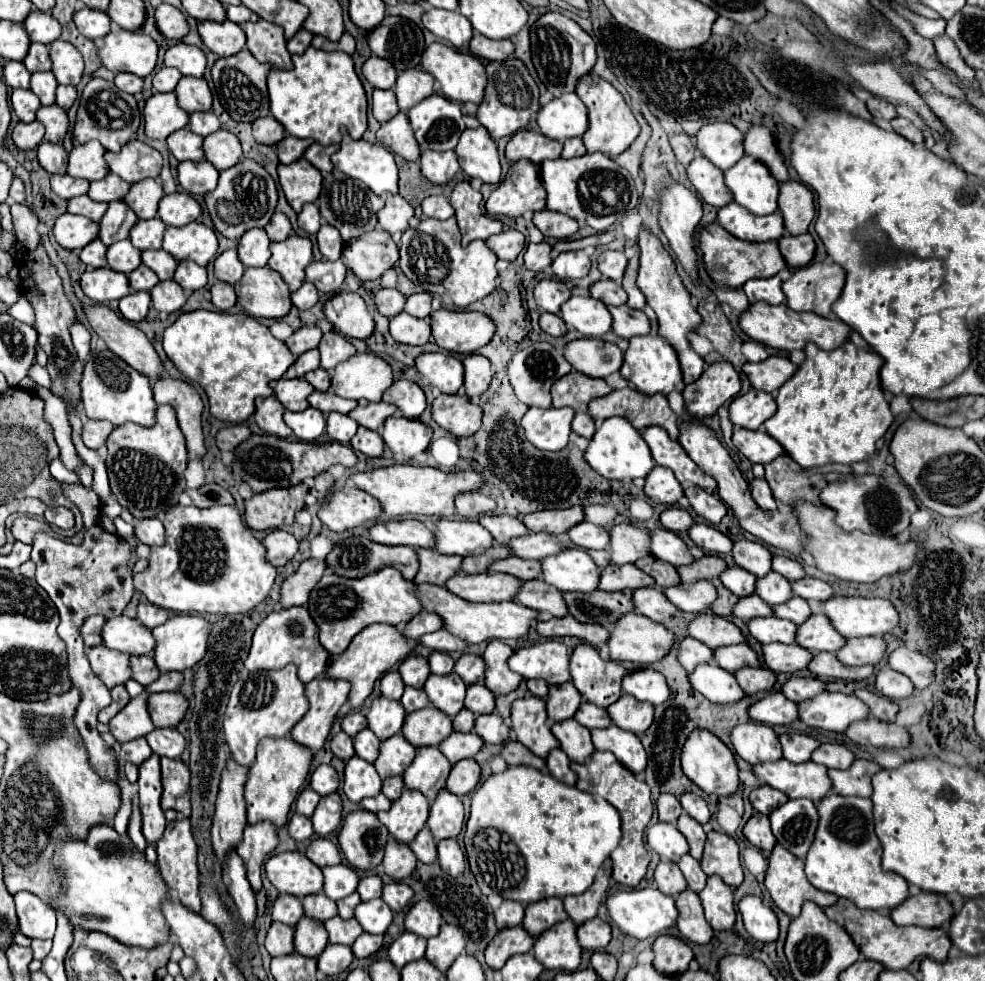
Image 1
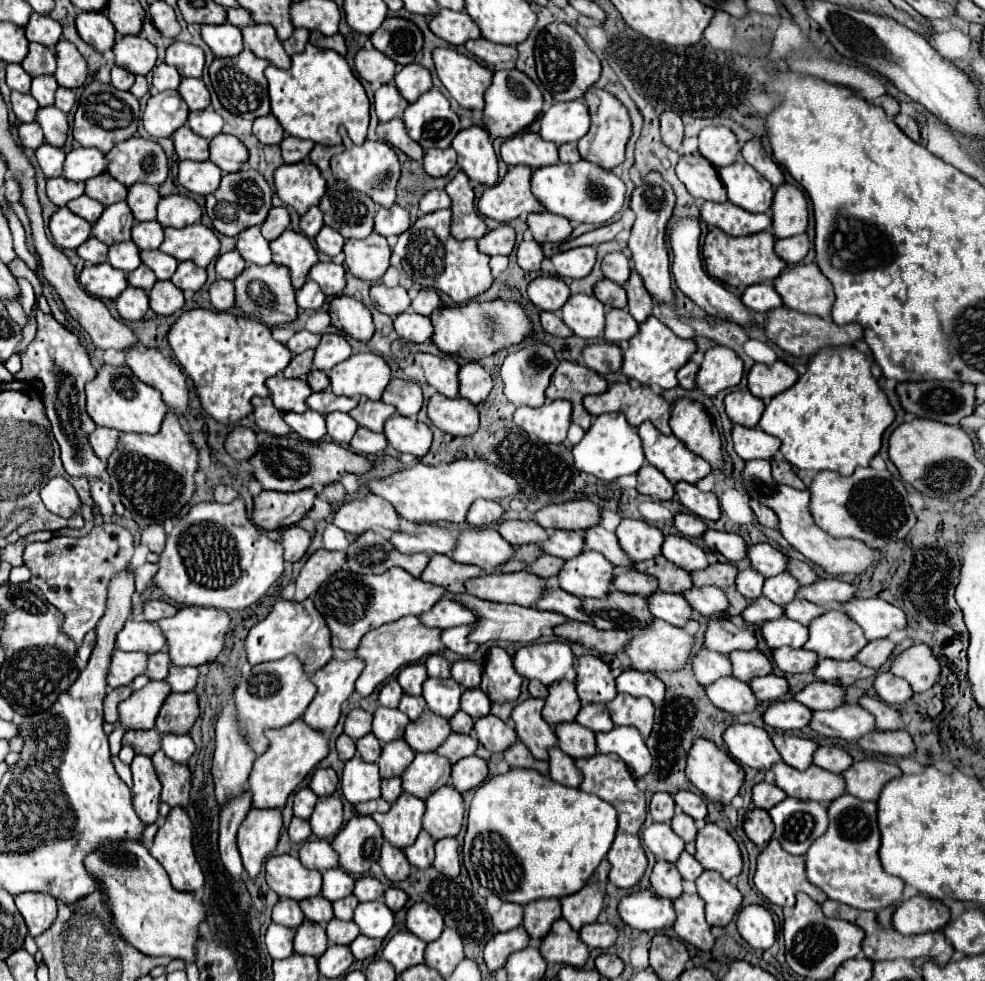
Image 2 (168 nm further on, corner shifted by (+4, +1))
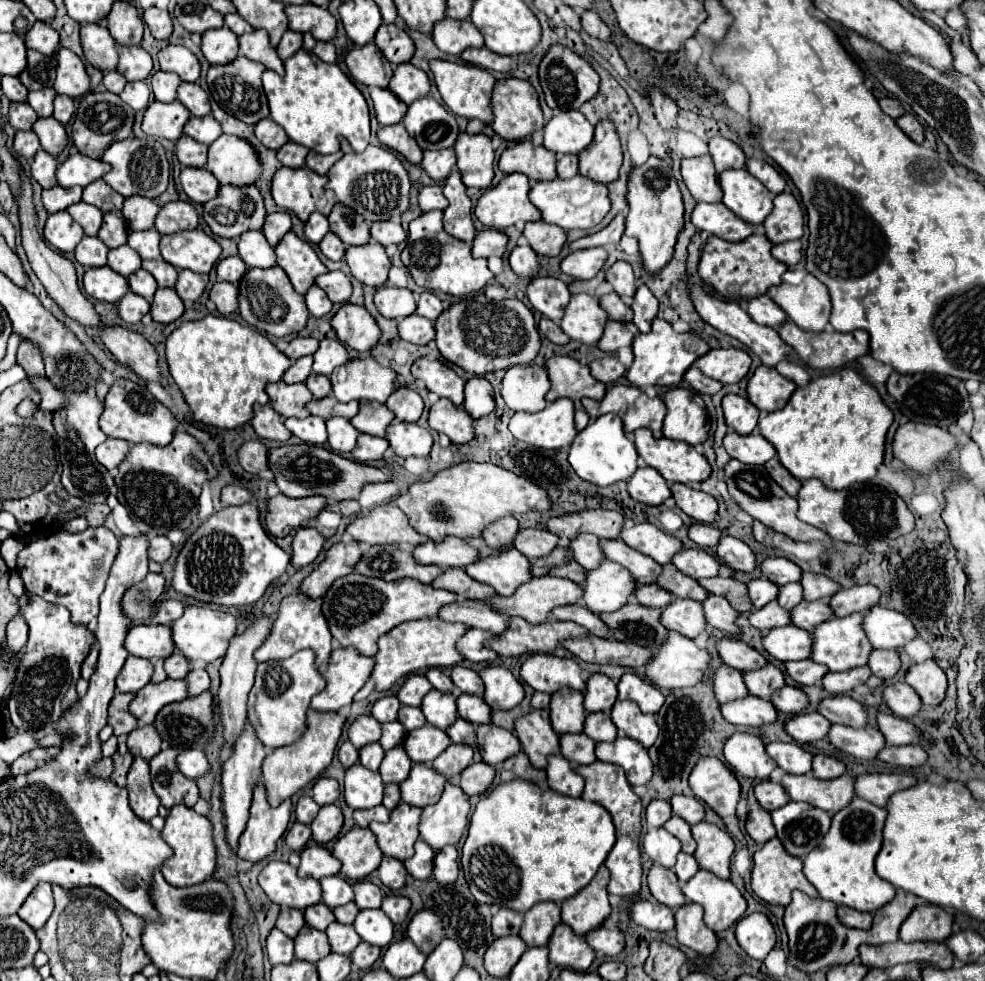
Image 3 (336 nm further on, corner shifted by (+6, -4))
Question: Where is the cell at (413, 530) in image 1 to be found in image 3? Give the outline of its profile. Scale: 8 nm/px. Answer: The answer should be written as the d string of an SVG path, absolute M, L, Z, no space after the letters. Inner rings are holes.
M449 536L443 542L427 540L413 550L413 556L419 564L437 564L441 568L465 568L479 560L477 548L455 536Z

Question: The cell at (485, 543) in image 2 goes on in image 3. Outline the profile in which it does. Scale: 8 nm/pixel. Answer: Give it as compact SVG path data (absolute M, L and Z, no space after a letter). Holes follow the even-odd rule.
M513 546L489 558L479 558L479 562L469 564L465 572L473 580L489 584L501 596L511 596L521 584L533 578L531 562Z

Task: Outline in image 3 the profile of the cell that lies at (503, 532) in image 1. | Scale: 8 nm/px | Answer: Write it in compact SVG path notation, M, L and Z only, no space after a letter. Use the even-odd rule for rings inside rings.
M519 530L517 538L515 538L515 546L521 554L525 554L529 560L533 558L543 558L549 556L553 552L553 548L557 546L559 536L551 534L549 530Z

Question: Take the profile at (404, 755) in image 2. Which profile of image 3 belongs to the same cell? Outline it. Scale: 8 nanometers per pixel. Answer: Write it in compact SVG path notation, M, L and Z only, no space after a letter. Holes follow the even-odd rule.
M403 748L389 750L379 768L385 784L391 784L391 782L401 784L409 776L409 770L411 770L411 760Z

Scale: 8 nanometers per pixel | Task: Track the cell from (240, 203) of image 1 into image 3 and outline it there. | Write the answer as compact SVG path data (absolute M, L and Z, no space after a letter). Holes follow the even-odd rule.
M221 186L217 198L203 204L203 208L205 222L221 238L237 238L247 230L261 230L267 216L257 186Z

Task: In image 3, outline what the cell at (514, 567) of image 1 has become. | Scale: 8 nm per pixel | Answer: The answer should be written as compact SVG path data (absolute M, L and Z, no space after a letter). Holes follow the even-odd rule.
M569 562L569 564L565 564L565 566L559 566L559 568L553 568L551 570L551 576L559 576L559 578L569 578L569 580L573 580L573 582L577 582L577 584L581 584L583 580L585 580L585 568L581 568L581 564L577 564L577 562Z

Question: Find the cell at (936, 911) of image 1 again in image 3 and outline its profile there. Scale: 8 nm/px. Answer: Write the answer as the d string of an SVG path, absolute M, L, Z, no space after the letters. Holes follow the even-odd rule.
M935 904L917 906L899 930L903 942L943 942L951 936L953 914Z

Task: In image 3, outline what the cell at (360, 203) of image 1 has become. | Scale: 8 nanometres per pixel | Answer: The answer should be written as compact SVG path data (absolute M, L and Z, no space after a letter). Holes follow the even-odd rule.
M339 202L329 214L329 224L331 224L331 232L335 232L347 246L361 246L371 240L367 222L359 214L355 214L351 208Z

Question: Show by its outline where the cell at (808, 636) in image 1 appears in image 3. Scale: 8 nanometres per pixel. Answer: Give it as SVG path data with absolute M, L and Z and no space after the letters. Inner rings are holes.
M863 614L831 618L813 630L813 638L815 638L815 644L813 644L811 658L819 664L825 664L833 672L865 666L869 660L869 654L873 650L873 646L869 644L869 638L865 636L865 630L863 630Z

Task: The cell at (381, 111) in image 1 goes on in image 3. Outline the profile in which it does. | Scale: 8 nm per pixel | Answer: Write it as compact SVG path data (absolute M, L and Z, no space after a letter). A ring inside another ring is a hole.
M371 88L371 100L373 100L375 114L377 114L377 120L379 120L381 126L397 124L407 114L407 104L401 102L387 88Z

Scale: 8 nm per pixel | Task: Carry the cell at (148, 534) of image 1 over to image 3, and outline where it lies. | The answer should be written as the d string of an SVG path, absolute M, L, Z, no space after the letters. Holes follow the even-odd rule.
M155 536L151 538L151 546L149 546L149 558L163 564L173 552L173 544L167 536Z

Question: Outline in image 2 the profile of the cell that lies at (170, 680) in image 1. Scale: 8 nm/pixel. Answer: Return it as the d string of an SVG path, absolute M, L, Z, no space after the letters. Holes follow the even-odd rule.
M169 667L169 675L167 675L167 683L171 687L171 693L183 693L183 691L191 691L197 683L197 667Z

